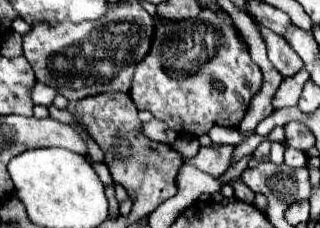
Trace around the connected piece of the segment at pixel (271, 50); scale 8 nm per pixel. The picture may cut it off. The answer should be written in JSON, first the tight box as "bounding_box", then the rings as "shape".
{"bounding_box":[257,24,303,76],"shape":[[[257,24],[257,30],[261,32],[265,44],[267,44],[267,56],[273,62],[273,66],[283,74],[283,76],[293,76],[303,68],[303,60],[299,60],[297,52],[287,44],[285,38],[279,34],[271,32],[269,28],[263,28]]]}

